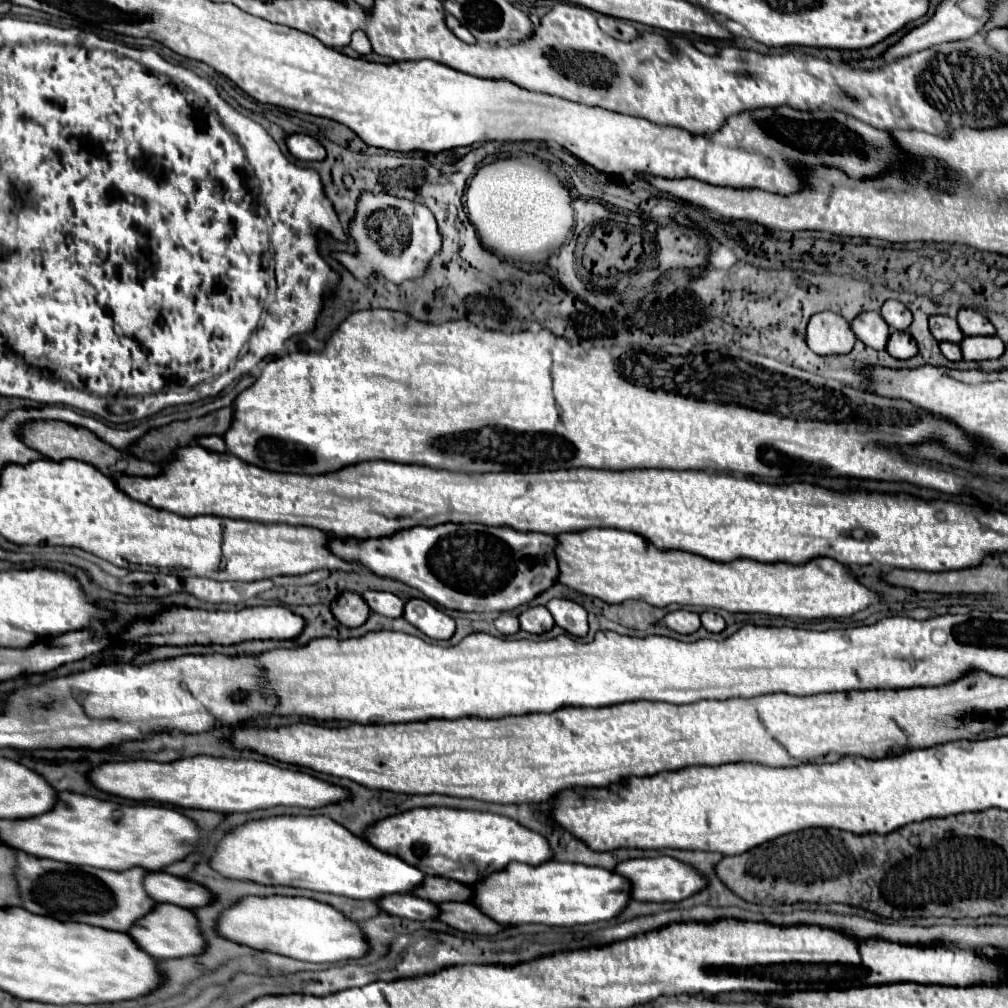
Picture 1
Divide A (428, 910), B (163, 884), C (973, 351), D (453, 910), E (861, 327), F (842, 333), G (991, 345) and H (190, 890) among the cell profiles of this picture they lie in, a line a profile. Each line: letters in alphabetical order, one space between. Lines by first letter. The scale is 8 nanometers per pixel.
A
B H
C G
D
E
F

